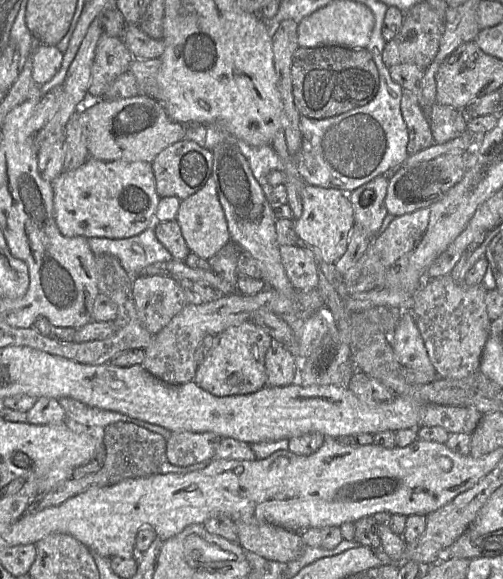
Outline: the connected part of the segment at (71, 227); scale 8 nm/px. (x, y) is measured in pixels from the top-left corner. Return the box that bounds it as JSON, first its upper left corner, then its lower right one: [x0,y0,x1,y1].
[52,158,160,239]

